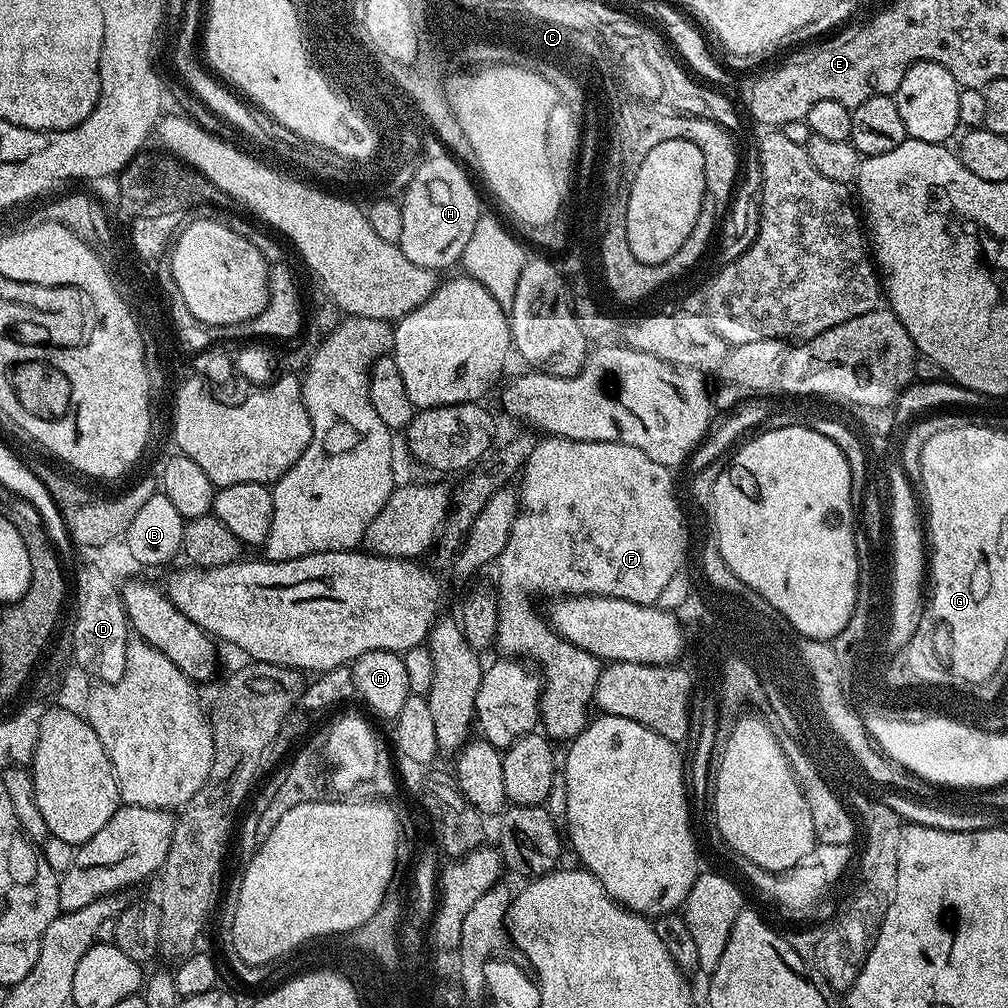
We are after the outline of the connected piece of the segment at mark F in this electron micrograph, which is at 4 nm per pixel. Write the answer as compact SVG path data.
M561 436L541 439L523 466L524 485L518 488L519 512L509 541L498 559L500 621L495 647L501 648L505 657L527 658L533 665L541 664L538 668L542 677L540 724L543 735L553 741L571 742L588 725L588 707L593 707L596 698L602 661L552 631L547 619L532 609L532 596L539 592L561 596L609 596L635 604L655 605L662 589L669 584L670 578L674 578L678 559L676 539L680 517L672 505L670 494L674 490L668 476L670 470L664 464L654 462L650 454L642 454L642 450L634 446L567 440Z

